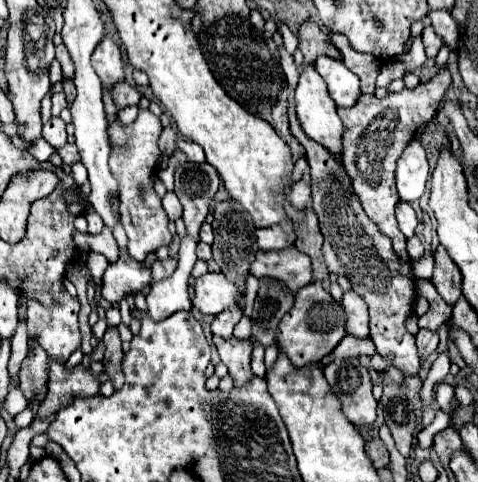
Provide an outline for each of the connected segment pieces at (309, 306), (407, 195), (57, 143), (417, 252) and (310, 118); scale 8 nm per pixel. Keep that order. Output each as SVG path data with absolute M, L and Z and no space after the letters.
M311 282L297 290L295 306L279 322L275 340L279 350L293 362L293 366L303 368L305 364L321 362L327 354L333 352L333 348L347 336L343 326L345 326L345 312L341 304L337 304L331 298L331 294L323 290L321 282Z
M413 140L405 148L401 160L397 160L395 176L397 176L397 192L403 202L415 202L425 194L429 180L429 164L423 146L417 140Z
M51 118L45 126L43 126L43 138L53 146L53 148L63 148L65 140L67 140L67 132L65 132L65 122L61 118Z
M413 236L413 238L409 238L407 240L407 252L409 252L409 256L413 258L413 260L419 260L421 256L423 256L423 244L421 244L421 240L417 238L417 236Z
M303 64L303 72L299 76L299 84L297 84L297 90L295 90L295 106L297 106L297 116L301 120L303 132L307 132L309 138L313 138L319 144L323 144L325 148L329 148L329 152L333 152L335 156L339 156L339 152L341 152L343 122L337 116L335 102L327 94L325 80L317 74L315 66L311 66L311 64Z

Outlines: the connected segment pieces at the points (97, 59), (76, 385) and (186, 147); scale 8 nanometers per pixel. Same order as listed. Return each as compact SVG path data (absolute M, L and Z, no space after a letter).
M103 38L97 50L93 52L93 68L102 84L113 86L115 82L123 80L123 62L121 62L121 50L111 38Z
M49 364L47 398L43 400L37 418L47 418L67 408L75 398L91 398L99 394L99 380L83 366L65 372L61 364Z
M177 140L177 148L187 156L189 162L205 162L205 154L199 144L189 140Z

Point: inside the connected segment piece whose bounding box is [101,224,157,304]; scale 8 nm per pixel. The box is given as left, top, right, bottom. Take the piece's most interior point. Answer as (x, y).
(126, 276)

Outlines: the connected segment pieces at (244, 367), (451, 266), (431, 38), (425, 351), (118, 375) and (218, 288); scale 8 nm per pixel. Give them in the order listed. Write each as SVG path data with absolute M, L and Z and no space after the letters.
M213 336L213 342L219 350L221 362L229 368L229 376L235 380L235 386L247 386L255 374L251 372L249 360L251 360L251 342L249 340L237 340L237 338L229 338L229 340L221 340L219 336Z
M439 244L433 256L435 256L435 270L431 282L437 288L437 292L443 296L443 300L453 306L461 298L461 272L457 264L449 258L445 246Z
M427 26L427 28L423 30L423 44L425 44L427 56L429 56L429 58L435 58L437 52L439 52L439 48L441 48L445 42L435 34L435 30L433 30L431 26Z
M421 328L415 338L417 338L417 348L419 348L419 356L421 356L421 358L433 354L433 352L437 350L437 346L439 346L439 336L437 336L437 332L423 330L423 328Z
M109 326L105 336L103 336L103 342L105 342L105 358L103 358L103 364L105 364L105 372L111 376L115 388L119 390L123 386L123 372L121 372L121 360L123 360L123 350L121 350L121 338L119 338L119 330L117 326Z
M205 274L195 280L193 306L203 314L217 314L227 308L245 306L245 296L223 274Z

